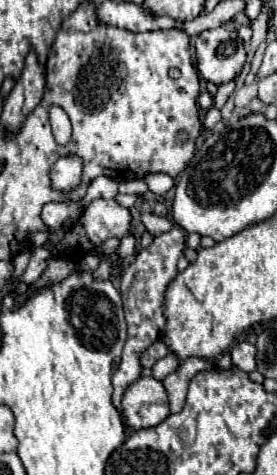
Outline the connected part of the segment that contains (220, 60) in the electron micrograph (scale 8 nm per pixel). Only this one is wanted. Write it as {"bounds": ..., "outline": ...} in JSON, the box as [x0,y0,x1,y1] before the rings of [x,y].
{"bounds":[195,26,245,86],"outline":[[[225,26],[201,32],[195,42],[195,52],[201,76],[217,86],[233,80],[245,64],[243,40]]]}

